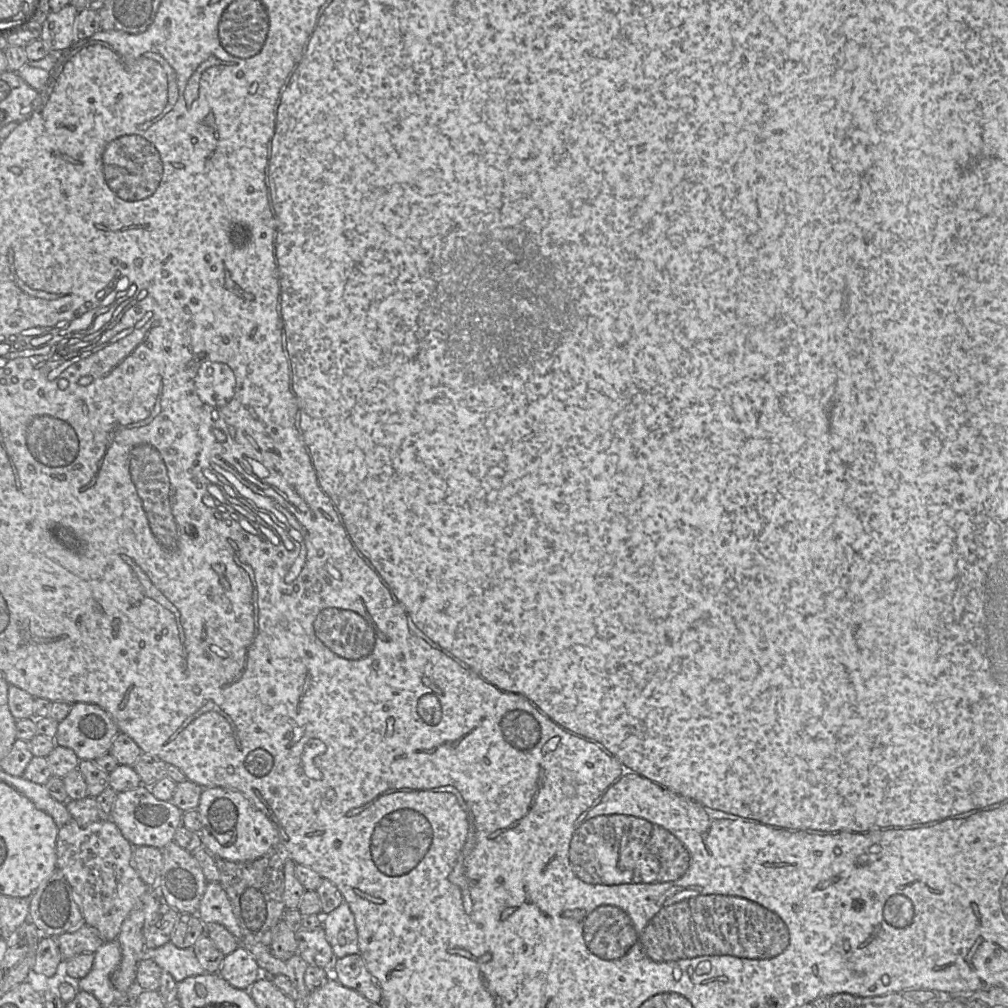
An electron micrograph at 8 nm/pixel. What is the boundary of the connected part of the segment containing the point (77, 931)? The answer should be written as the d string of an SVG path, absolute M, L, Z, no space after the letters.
M85 923L56 937L63 960L82 953L95 953L105 942L99 932Z

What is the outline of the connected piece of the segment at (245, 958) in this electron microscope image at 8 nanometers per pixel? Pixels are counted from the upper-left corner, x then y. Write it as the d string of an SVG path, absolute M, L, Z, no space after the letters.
M242 945L224 957L217 973L230 985L241 990L249 990L263 975L254 957Z

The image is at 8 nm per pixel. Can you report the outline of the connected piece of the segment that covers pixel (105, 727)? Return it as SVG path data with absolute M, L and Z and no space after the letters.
M77 702L72 705L67 717L58 724L54 739L56 745L72 749L80 760L95 760L109 753L112 742L118 733L117 725L104 709L96 704Z

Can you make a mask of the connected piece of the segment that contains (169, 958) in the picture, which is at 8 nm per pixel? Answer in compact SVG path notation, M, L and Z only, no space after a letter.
M172 942L161 947L145 948L142 959L152 959L163 971L172 975L177 983L208 972L200 965L193 947L178 948Z

